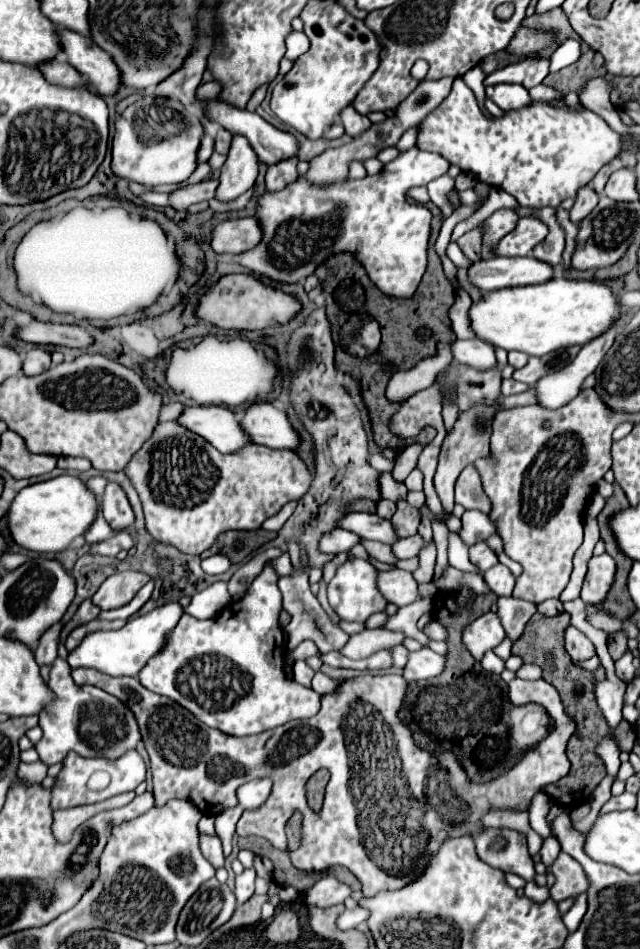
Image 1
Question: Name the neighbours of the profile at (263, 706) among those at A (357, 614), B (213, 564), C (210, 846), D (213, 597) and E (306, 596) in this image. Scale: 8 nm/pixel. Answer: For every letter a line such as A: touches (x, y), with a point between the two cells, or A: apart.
A: apart
B: apart
C: apart
D: touches (207, 618)
E: touches (280, 593)

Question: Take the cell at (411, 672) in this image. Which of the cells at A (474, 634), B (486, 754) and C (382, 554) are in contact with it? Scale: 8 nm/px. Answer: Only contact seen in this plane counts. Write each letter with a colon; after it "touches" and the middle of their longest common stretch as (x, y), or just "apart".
A: apart
B: touches (433, 677)
C: apart

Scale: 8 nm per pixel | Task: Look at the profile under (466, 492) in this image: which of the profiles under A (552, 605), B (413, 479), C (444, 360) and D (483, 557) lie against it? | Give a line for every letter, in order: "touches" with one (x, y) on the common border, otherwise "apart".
A: apart
B: apart
C: apart
D: apart

